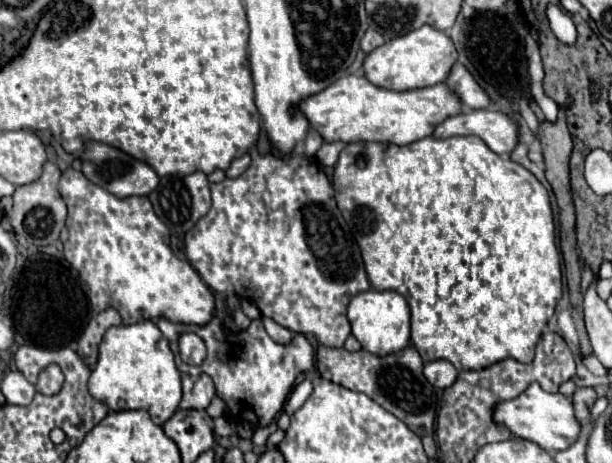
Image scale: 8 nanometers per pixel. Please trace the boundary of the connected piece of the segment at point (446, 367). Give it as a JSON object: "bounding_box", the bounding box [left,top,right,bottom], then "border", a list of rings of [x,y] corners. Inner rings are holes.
{"bounding_box":[423,359,457,389],"border":[[[445,359],[425,363],[425,371],[423,373],[425,373],[427,381],[433,387],[439,387],[439,389],[451,387],[451,383],[455,383],[455,379],[457,379],[457,369],[449,361],[445,361]]]}

